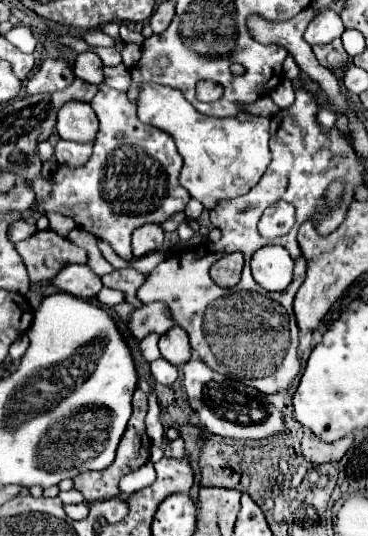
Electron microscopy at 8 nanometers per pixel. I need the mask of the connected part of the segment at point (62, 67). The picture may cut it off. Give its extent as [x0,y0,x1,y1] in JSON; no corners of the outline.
[25,60,75,94]

